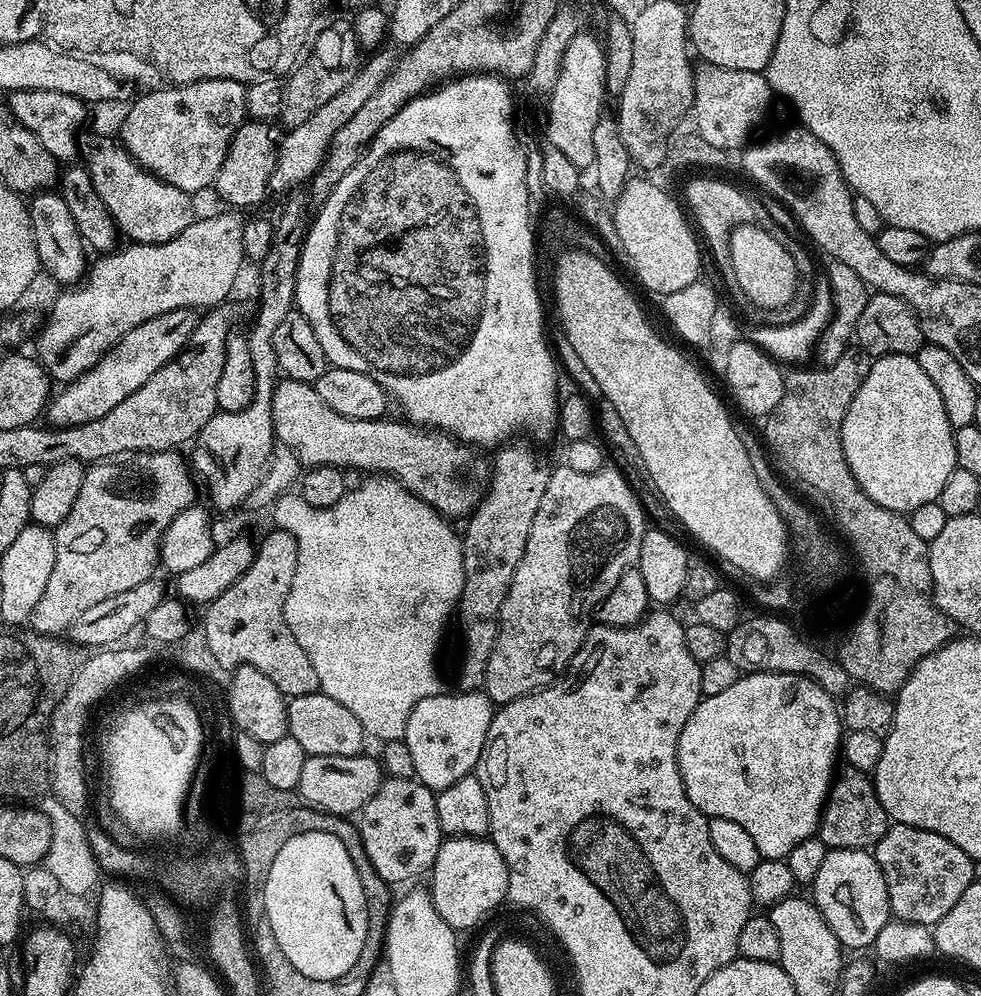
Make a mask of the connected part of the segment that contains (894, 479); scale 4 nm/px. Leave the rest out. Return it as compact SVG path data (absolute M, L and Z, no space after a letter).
M894 354L873 359L870 374L866 374L866 382L862 382L858 394L854 394L854 402L850 402L850 410L846 410L846 418L842 422L842 450L846 454L846 462L858 482L858 486L866 495L874 498L874 502L878 502L878 506L891 512L910 514L914 510L918 510L918 506L926 506L926 502L939 501L946 478L950 478L950 474L957 467L954 454L954 430L950 426L950 418L946 418L946 406L942 406L942 398L938 395L938 389L934 386L934 382L930 382L930 378L926 378L926 374L923 372L922 366L918 366L915 356Z

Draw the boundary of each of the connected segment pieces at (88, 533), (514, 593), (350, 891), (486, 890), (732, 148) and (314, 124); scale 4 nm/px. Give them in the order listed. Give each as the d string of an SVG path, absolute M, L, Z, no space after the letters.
M179 451L142 452L119 462L96 462L85 471L82 490L70 514L54 529L56 557L54 571L46 582L46 591L38 606L34 606L30 621L31 631L43 636L63 637L90 606L98 606L105 598L123 594L141 582L153 579L155 568L160 564L160 543L174 518L182 510L193 507L196 500L196 484L190 464L180 457Z
M567 466L559 467L553 467L548 473L546 494L542 494L542 502L538 505L538 514L534 514L534 526L530 526L530 538L526 538L526 550L522 550L522 562L518 562L518 570L514 570L514 578L510 582L504 605L501 607L497 641L494 642L489 662L486 663L482 688L488 699L496 706L509 704L518 698L528 696L531 692L539 692L541 688L547 688L561 679L560 675L567 670L568 663L576 656L576 651L584 648L584 638L588 635L589 627L593 623L600 605L612 593L614 586L618 586L618 580L628 570L639 565L644 533L650 527L649 521L644 521L644 508L640 505L635 490L628 485L627 478L618 469L605 466L599 468L594 474L578 474L578 470L570 470Z
M308 832L298 834L286 841L274 858L270 867L268 880L264 886L266 922L274 930L274 938L278 938L278 946L282 954L290 958L290 962L306 974L306 978L332 980L346 974L366 942L368 915L366 914L366 898L362 890L362 882L358 882L358 870L346 854L346 846L334 834L329 832Z
M450 836L441 839L438 858L434 858L430 869L430 891L434 910L438 910L438 914L442 914L444 921L454 930L472 928L475 924L482 923L500 903L505 903L508 894L508 874L506 862L502 854L498 854L498 846L494 846L491 839L484 836Z
M701 63L695 69L693 82L696 98L690 116L696 119L694 132L726 151L735 153L743 149L753 139L752 131L763 122L774 101L772 87L763 72L726 70L722 66Z
M380 50L369 55L359 65L352 80L346 86L342 86L342 90L338 90L338 94L334 94L334 98L330 98L330 102L326 102L326 106L321 106L315 114L310 114L310 118L306 118L306 122L302 122L302 126L294 126L283 133L285 136L284 140L282 136L282 141L278 146L276 165L270 185L273 193L291 193L293 190L307 185L315 176L317 170L320 169L320 164L324 161L324 155L328 153L328 147L334 142L334 134L338 134L338 130L342 126L346 126L346 122L350 122L350 118L354 118L355 111L370 98L370 94L374 94L374 90L378 90L378 86L392 73L394 56L384 51Z

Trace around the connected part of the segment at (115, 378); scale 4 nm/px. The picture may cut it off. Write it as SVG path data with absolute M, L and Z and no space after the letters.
M175 308L166 314L158 314L158 318L150 318L142 322L142 326L134 326L123 338L111 348L90 370L82 373L77 380L71 381L60 393L53 395L46 405L46 420L49 425L68 428L71 424L89 424L94 418L102 418L102 414L110 414L118 402L123 402L134 394L162 366L176 359L179 352L188 347L196 330L198 316L191 308Z

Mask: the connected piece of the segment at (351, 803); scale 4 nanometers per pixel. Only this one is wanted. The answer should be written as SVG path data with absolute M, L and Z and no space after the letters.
M375 755L359 756L309 756L306 766L302 766L302 778L298 796L309 808L321 812L351 817L359 813L360 807L380 789L386 773Z

